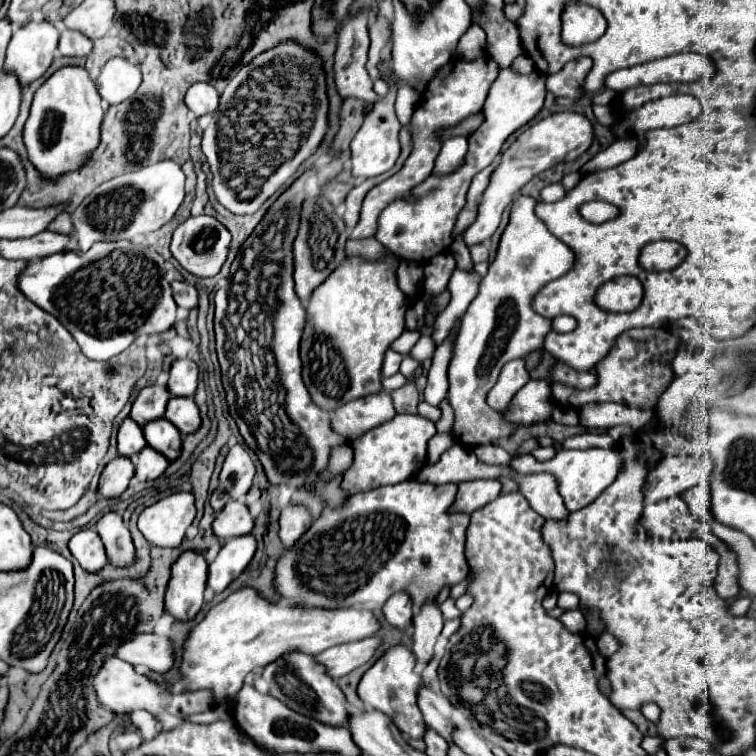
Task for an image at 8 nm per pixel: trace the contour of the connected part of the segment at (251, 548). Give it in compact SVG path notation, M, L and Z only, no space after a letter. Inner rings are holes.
M252 534L228 540L208 566L208 586L218 594L232 580L236 580L256 552L256 538Z

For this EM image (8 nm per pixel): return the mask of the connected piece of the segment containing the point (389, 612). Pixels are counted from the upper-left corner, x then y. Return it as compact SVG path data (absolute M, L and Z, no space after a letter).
M396 592L392 594L384 606L382 606L382 612L386 616L386 620L404 630L404 626L412 624L412 616L414 616L414 610L412 610L412 598L408 596L408 592Z

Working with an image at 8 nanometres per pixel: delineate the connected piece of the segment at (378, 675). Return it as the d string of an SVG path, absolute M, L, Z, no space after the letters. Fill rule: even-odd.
M392 646L360 680L358 684L358 696L368 708L380 710L388 714L394 724L400 728L400 732L408 738L422 738L426 732L426 724L422 718L422 712L416 704L420 688L420 674L416 672L416 658L414 654L404 646Z

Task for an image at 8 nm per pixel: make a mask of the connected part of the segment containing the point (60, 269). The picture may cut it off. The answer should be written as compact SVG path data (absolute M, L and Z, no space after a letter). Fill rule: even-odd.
M128 240L98 242L88 252L58 252L34 260L20 272L18 288L38 308L56 316L90 360L110 360L138 334L166 332L176 320L164 258Z

